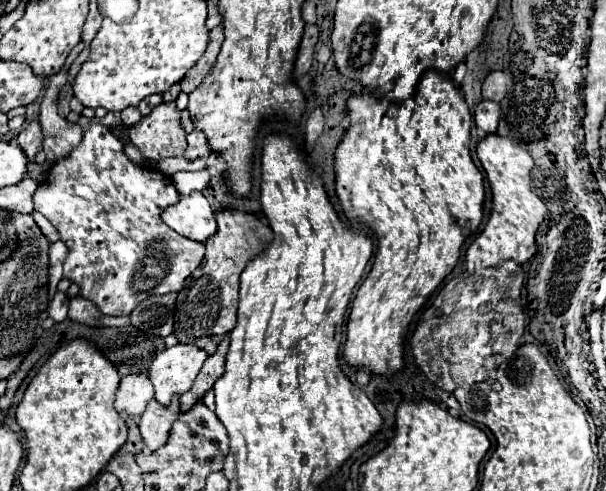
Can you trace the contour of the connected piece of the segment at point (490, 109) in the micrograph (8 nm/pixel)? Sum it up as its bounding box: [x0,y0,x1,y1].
[474,101,500,133]

